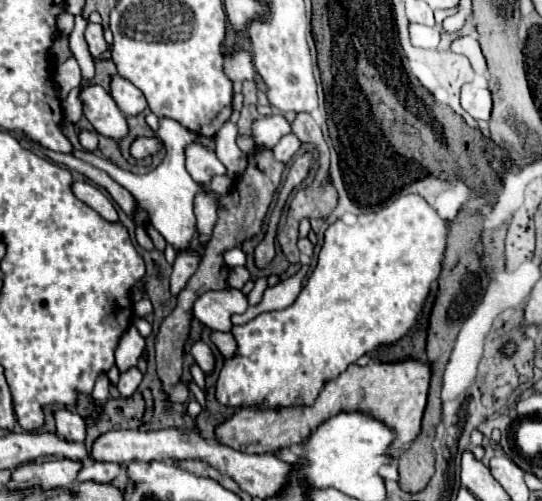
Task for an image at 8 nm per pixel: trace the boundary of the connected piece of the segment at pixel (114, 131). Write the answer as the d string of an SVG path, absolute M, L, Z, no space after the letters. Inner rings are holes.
M85 84L79 90L79 100L83 104L85 118L93 124L93 128L107 138L123 138L127 134L127 122L117 108L115 100L107 90L103 90L99 84Z

